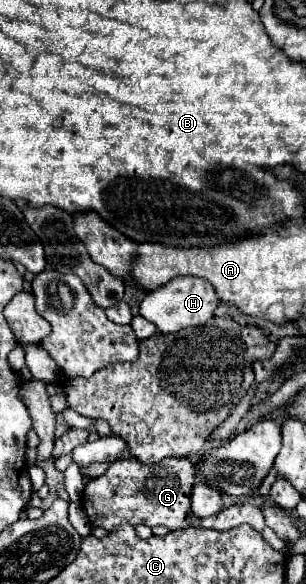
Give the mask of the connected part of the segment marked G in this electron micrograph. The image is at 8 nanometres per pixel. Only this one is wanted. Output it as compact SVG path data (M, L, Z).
M137 458L113 462L111 468L91 480L81 496L81 506L87 512L91 526L113 530L123 522L133 526L167 526L171 530L183 530L195 524L189 508L189 494L195 482L195 468L187 458L165 458L157 464L141 464Z

